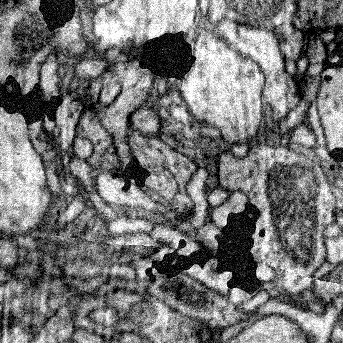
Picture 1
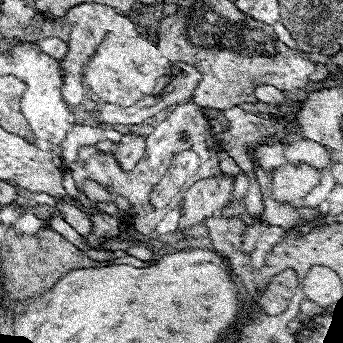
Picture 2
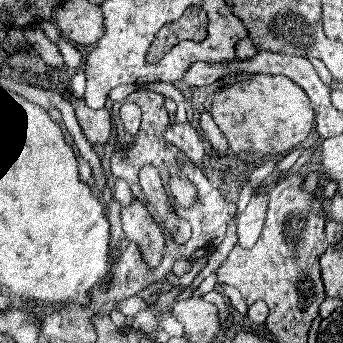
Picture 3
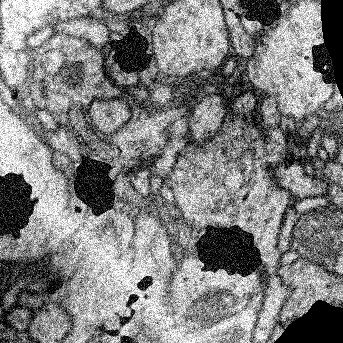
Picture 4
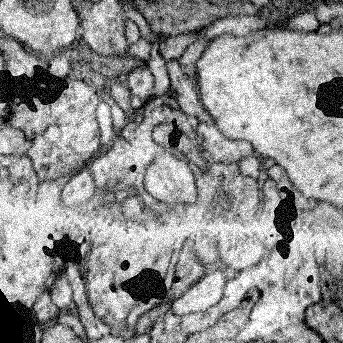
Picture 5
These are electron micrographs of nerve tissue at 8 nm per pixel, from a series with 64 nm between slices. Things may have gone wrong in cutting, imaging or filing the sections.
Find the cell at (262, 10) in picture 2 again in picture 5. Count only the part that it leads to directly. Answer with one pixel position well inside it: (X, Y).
(8, 140)

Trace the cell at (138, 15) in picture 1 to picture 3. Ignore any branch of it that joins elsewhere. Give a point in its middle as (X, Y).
(132, 17)

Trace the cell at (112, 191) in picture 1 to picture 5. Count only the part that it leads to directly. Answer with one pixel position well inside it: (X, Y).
(249, 166)

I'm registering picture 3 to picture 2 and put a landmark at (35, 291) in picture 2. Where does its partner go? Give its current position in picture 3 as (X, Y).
(16, 84)

